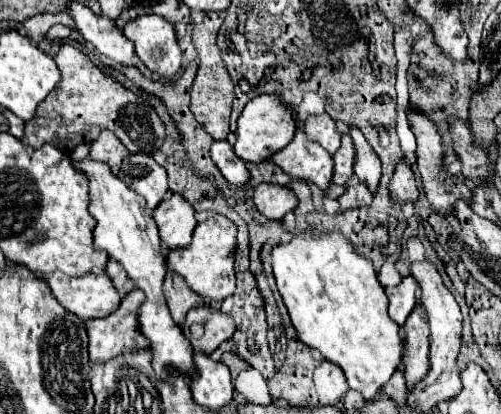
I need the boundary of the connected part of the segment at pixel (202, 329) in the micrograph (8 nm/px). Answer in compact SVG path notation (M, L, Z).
M209 305L191 309L183 325L183 335L191 343L193 351L211 355L223 341L231 339L235 325L227 313L213 313Z

